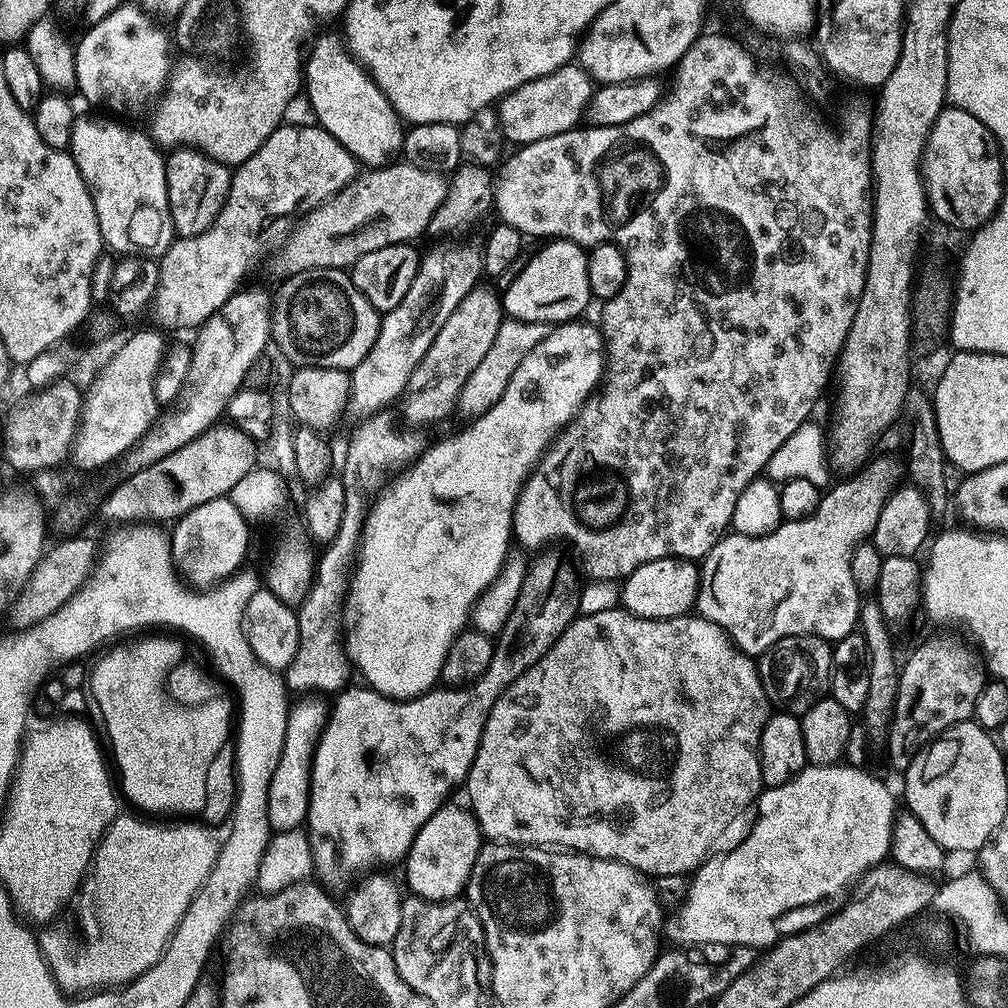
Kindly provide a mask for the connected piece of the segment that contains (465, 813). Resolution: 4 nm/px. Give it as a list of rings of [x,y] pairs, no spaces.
[[[449,803],[447,807],[439,808],[428,821],[416,831],[414,842],[406,857],[408,864],[408,892],[413,896],[421,896],[423,900],[454,900],[467,889],[468,879],[472,873],[474,862],[482,847],[480,823],[467,807]]]

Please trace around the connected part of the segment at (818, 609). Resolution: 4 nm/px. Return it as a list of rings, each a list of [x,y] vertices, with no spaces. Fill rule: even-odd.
[[[879,455],[867,466],[861,468],[859,472],[841,479],[844,480],[841,484],[834,485],[835,483],[833,483],[831,487],[821,495],[818,506],[814,510],[814,514],[810,514],[801,520],[784,520],[775,530],[767,532],[765,536],[743,536],[740,532],[732,532],[731,534],[724,535],[724,537],[705,554],[702,563],[699,565],[700,589],[696,595],[696,603],[694,605],[695,611],[699,613],[699,615],[705,616],[710,622],[717,624],[718,627],[726,632],[730,639],[736,643],[737,648],[741,648],[746,655],[753,658],[758,658],[766,649],[770,646],[774,646],[774,642],[778,642],[787,636],[820,636],[823,640],[835,642],[853,635],[853,633],[857,631],[858,621],[860,619],[862,594],[854,586],[854,574],[850,574],[850,558],[854,554],[854,550],[857,546],[865,543],[865,541],[871,537],[874,526],[878,526],[878,514],[882,514],[882,506],[886,506],[890,494],[896,491],[902,480],[901,461],[899,464],[892,456],[878,456]]]

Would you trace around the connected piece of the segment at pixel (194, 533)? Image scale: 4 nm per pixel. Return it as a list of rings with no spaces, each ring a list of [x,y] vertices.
[[[231,497],[222,499],[211,499],[210,502],[203,503],[202,506],[194,507],[181,516],[173,525],[170,532],[172,541],[172,557],[179,571],[196,586],[212,586],[221,580],[228,579],[239,568],[248,550],[248,538],[250,536],[248,528],[249,521],[245,519],[241,511],[234,506]]]

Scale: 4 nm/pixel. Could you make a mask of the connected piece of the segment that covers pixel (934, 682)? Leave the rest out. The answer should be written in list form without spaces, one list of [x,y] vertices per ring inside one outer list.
[[[932,636],[909,654],[899,671],[900,685],[886,745],[893,766],[903,770],[921,748],[931,744],[950,726],[973,719],[976,699],[986,683],[986,668],[976,648],[967,648],[952,636]]]

